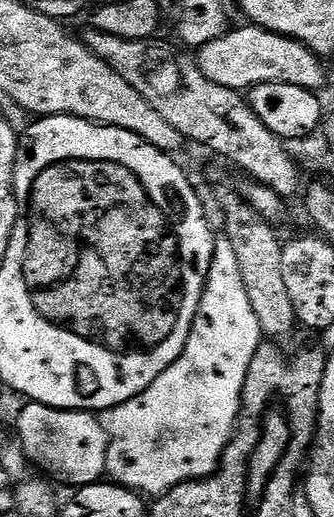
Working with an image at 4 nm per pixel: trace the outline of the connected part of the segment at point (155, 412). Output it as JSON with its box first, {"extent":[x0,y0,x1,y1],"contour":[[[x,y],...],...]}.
{"extent":[101,236,263,488],"contour":[[[225,236],[215,237],[206,287],[184,352],[147,390],[101,415],[102,426],[109,438],[105,473],[127,488],[138,488],[141,482],[148,481],[150,466],[162,466],[174,484],[214,473],[242,412],[242,389],[244,376],[248,376],[248,364],[252,364],[252,356],[256,356],[256,348],[263,340],[256,312],[252,312],[252,304],[248,304],[248,291],[240,277],[236,251]]]}

